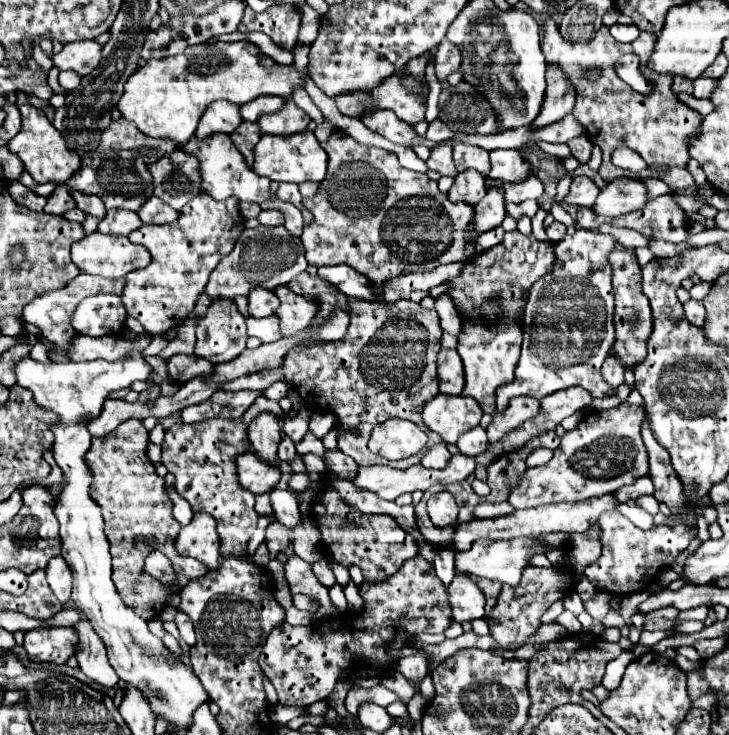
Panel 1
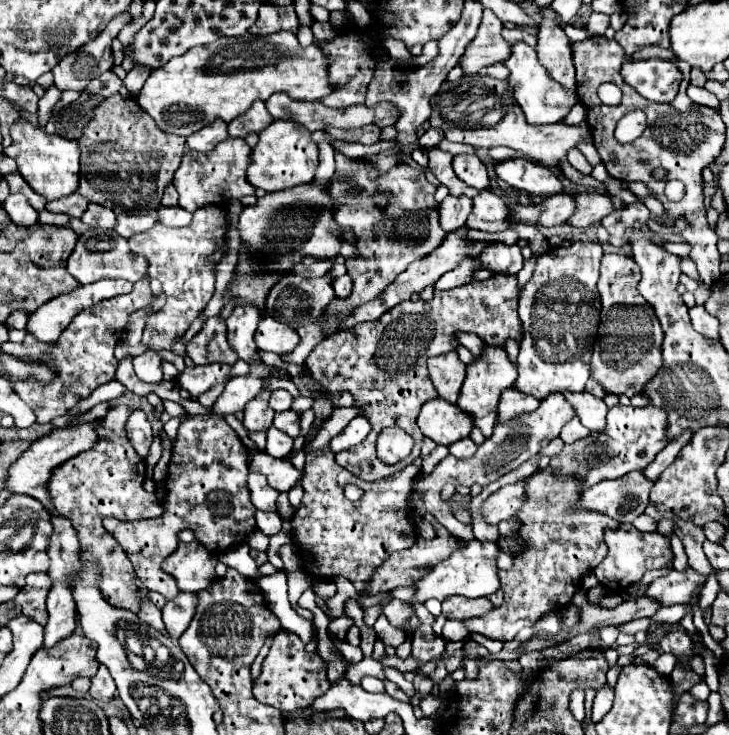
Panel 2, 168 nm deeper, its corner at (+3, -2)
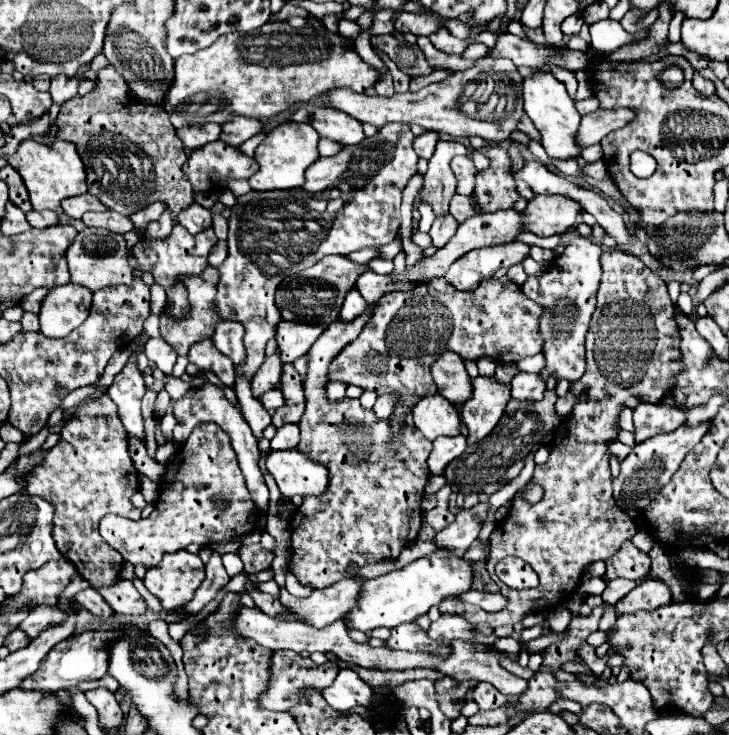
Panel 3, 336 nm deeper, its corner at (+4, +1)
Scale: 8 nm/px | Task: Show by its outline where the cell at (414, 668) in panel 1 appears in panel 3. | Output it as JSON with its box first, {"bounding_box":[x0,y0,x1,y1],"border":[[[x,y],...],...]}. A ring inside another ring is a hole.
{"bounding_box":[428,614,498,645],"border":[[[442,614],[436,622],[432,622],[428,636],[434,640],[464,640],[464,642],[478,642],[478,644],[492,645],[498,638],[494,633],[485,636],[476,630],[476,626],[472,626],[468,620],[464,620],[462,616],[450,616],[450,614]]]}

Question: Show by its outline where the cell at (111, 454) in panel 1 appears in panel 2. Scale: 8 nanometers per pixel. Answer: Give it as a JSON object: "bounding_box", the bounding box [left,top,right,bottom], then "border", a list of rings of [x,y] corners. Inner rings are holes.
{"bounding_box":[49,405,163,613],"border":[[[115,405],[101,419],[97,445],[75,455],[59,469],[55,469],[55,475],[49,481],[49,493],[55,503],[55,511],[73,521],[73,527],[79,533],[81,551],[93,555],[103,565],[103,597],[113,607],[123,607],[137,613],[141,607],[141,599],[147,597],[147,591],[141,589],[141,583],[131,567],[131,559],[127,559],[123,547],[119,547],[119,543],[115,543],[115,537],[109,535],[109,531],[105,531],[103,527],[105,517],[113,517],[119,521],[141,521],[163,515],[163,505],[157,503],[155,493],[147,493],[143,489],[145,461],[137,455],[125,435],[125,423],[129,415],[131,409],[127,405]]]}

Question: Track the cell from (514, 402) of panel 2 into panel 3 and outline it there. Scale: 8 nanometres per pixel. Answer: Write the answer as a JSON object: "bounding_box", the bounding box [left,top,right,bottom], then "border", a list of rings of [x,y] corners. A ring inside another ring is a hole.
{"bounding_box":[510,372,546,402],"border":[[[520,372],[512,378],[510,390],[512,390],[512,398],[516,398],[516,400],[528,400],[528,402],[542,400],[542,394],[546,390],[546,382],[542,380],[540,374]]]}

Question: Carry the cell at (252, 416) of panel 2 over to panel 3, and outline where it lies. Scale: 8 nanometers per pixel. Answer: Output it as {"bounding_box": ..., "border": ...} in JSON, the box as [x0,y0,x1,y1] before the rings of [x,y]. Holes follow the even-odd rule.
{"bounding_box":[252,350,282,398],"border":[[[276,350],[276,354],[268,356],[264,360],[262,368],[254,374],[254,378],[252,378],[252,394],[258,398],[260,394],[276,388],[278,380],[280,380],[280,372],[282,372],[282,360],[280,360],[278,350]]]}

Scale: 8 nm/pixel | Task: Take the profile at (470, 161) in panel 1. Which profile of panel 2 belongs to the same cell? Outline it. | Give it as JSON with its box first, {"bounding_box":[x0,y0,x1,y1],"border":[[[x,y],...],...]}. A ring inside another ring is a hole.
{"bounding_box":[453,155,491,189],"border":[[[455,155],[453,169],[461,181],[475,189],[487,189],[491,185],[489,169],[477,155]]]}

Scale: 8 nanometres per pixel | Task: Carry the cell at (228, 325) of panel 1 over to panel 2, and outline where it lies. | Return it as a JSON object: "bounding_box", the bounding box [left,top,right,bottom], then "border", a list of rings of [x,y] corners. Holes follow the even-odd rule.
{"bounding_box":[187,315,239,365],"border":[[[221,315],[209,317],[203,329],[187,343],[187,355],[195,365],[227,363],[233,365],[239,357],[227,343],[227,325]]]}

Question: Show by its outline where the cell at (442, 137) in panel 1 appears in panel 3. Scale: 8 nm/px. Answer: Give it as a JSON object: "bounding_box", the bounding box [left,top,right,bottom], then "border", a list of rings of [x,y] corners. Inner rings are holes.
{"bounding_box":[414,132,440,160],"border":[[[424,132],[422,136],[418,136],[418,138],[414,140],[414,150],[416,150],[416,154],[418,154],[420,158],[424,158],[424,160],[430,160],[430,156],[434,154],[434,148],[436,148],[438,140],[440,140],[440,134],[438,134],[438,132]]]}

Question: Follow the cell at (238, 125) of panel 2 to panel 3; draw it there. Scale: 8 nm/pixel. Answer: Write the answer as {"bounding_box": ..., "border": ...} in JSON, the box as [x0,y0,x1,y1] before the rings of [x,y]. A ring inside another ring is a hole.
{"bounding_box":[220,116,262,146],"border":[[[236,116],[234,120],[222,124],[220,140],[228,146],[240,146],[242,142],[250,140],[252,136],[262,132],[262,122],[246,116]]]}

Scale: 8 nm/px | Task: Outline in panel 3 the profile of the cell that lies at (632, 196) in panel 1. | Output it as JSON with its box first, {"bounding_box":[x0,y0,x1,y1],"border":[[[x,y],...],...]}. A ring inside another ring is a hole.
{"bounding_box":[524,196,582,236],"border":[[[534,196],[524,214],[524,232],[532,232],[536,236],[554,236],[570,230],[578,222],[582,208],[578,202],[566,196]]]}

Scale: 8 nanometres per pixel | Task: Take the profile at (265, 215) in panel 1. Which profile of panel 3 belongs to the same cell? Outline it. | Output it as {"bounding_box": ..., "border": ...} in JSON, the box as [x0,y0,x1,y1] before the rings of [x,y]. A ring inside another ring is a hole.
{"bounding_box":[214,124,418,378],"border":[[[386,124],[384,128],[378,130],[376,136],[364,140],[362,144],[356,144],[356,146],[350,146],[350,148],[342,148],[342,152],[338,152],[336,156],[330,156],[330,158],[320,158],[316,160],[310,168],[308,168],[308,176],[306,176],[306,184],[302,188],[294,188],[294,190],[274,190],[274,192],[248,192],[244,196],[238,196],[238,204],[234,204],[230,208],[230,218],[228,218],[228,224],[230,224],[230,230],[228,230],[228,258],[224,260],[224,264],[218,268],[218,292],[214,296],[214,312],[218,312],[218,316],[222,320],[236,320],[244,326],[246,334],[244,334],[244,346],[246,346],[246,362],[238,368],[238,376],[246,376],[246,378],[252,378],[256,374],[256,370],[260,368],[260,364],[264,362],[264,348],[266,348],[266,342],[274,338],[274,328],[278,326],[278,322],[282,320],[278,308],[276,308],[276,302],[274,302],[274,294],[276,294],[276,288],[278,284],[298,272],[298,266],[314,266],[318,260],[322,260],[324,256],[328,254],[350,254],[350,252],[356,252],[356,250],[362,250],[362,248],[368,248],[368,246],[384,246],[388,242],[392,242],[396,236],[398,236],[398,228],[400,228],[400,200],[402,200],[402,190],[406,188],[408,180],[414,176],[416,172],[416,162],[418,162],[418,156],[412,148],[412,142],[414,142],[414,134],[410,132],[410,126],[408,124]]]}

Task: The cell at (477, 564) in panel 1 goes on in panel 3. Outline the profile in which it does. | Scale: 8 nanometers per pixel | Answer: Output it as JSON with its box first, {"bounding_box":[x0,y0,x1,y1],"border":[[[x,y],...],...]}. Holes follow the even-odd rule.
{"bounding_box":[342,550,472,632],"border":[[[436,550],[426,558],[408,564],[402,570],[394,570],[386,576],[366,580],[362,584],[360,598],[356,606],[342,618],[348,630],[372,632],[374,628],[394,628],[402,622],[414,622],[418,616],[426,614],[432,606],[438,606],[448,596],[460,596],[472,586],[472,564],[450,552]]]}

